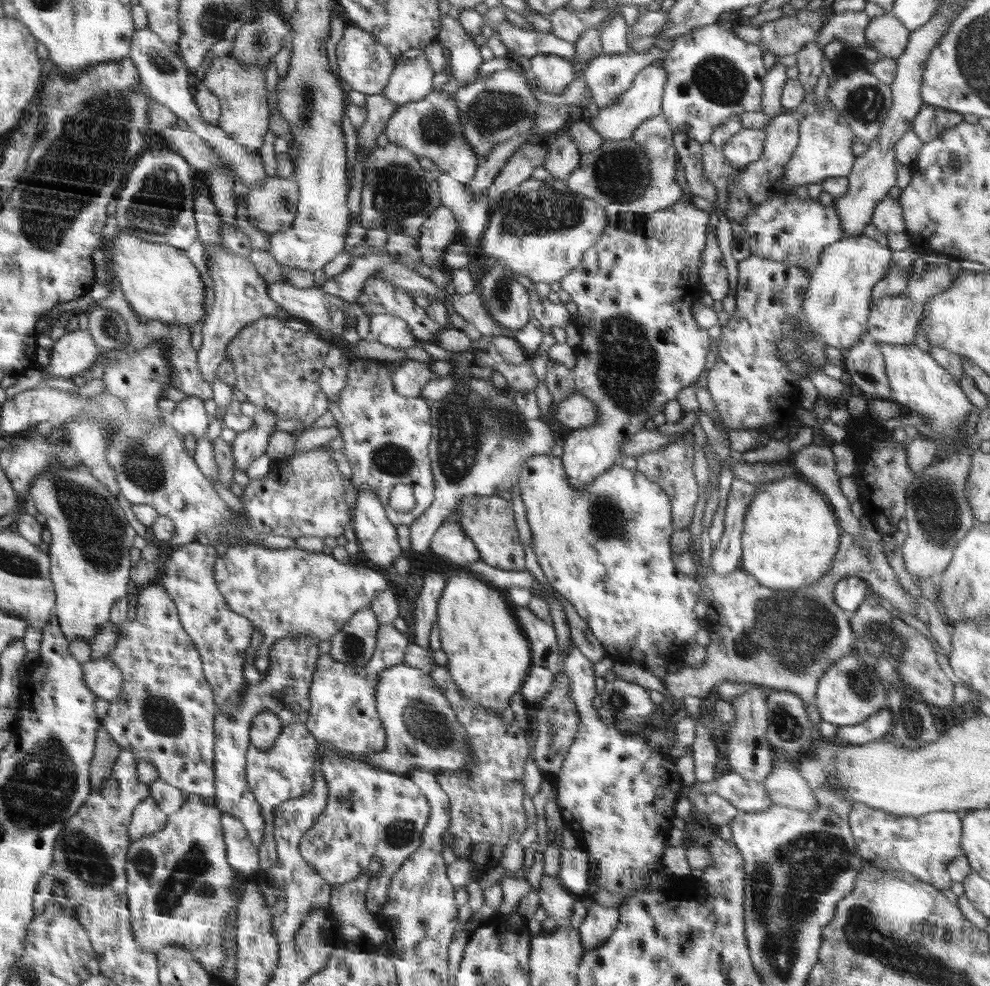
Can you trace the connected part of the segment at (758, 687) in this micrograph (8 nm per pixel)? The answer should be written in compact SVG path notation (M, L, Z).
M753 684L748 692L737 696L731 702L736 708L735 719L727 725L726 750L728 752L728 764L732 771L740 774L748 782L760 782L762 784L770 769L772 769L773 752L766 737L767 732L767 706L766 698L770 688L762 684Z

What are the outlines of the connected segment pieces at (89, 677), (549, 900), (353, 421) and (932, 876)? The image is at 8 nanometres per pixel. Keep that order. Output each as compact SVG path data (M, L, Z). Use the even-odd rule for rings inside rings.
M92 659L82 664L85 683L99 698L114 702L121 692L123 674L110 659Z
M542 874L538 896L540 907L554 919L558 928L570 926L574 904L574 895L571 892L564 888L556 878Z
M355 358L351 359L349 363L349 367L347 370L347 379L345 387L342 388L342 393L340 393L340 397L338 397L338 401L328 401L328 408L329 412L332 412L334 415L334 418L337 422L337 428L341 432L340 436L344 439L344 456L350 461L351 467L352 467L352 476L354 479L353 485L357 490L360 489L366 489L368 491L372 491L373 493L376 493L376 496L381 500L382 506L384 507L385 513L387 514L387 517L393 522L394 526L398 527L401 524L411 525L412 521L415 521L418 516L422 514L431 504L433 501L434 496L434 477L433 472L431 471L431 460L429 457L429 442L432 438L432 425L431 425L431 411L428 404L426 404L425 400L422 399L420 396L415 398L410 397L402 397L402 395L396 393L394 391L394 385L392 384L391 374L393 372L393 368L396 365L393 365L391 363L380 363L376 362L374 360L368 360L363 358ZM397 484L403 484L406 486L409 486L412 489L413 495L415 496L415 501L417 502L414 505L414 508L412 510L406 510L406 512L396 512L394 508L390 508L390 504L388 504L388 495L390 494L390 491L392 490L393 486L396 486Z
M854 803L848 822L865 864L891 873L908 872L938 890L951 888L947 864L956 856L964 855L961 847L962 818L957 813L941 811L908 817Z

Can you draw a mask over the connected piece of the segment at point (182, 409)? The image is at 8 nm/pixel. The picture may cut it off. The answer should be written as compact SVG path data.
M188 395L167 418L182 439L192 436L198 441L206 436L211 417L206 413L204 406L200 398Z

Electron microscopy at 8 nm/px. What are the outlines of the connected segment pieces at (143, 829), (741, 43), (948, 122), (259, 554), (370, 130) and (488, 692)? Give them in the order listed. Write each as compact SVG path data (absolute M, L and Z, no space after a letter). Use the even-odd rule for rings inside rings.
M151 797L142 801L133 813L129 823L129 836L132 840L140 840L145 836L152 836L160 832L168 822L168 814L158 806Z
M717 22L693 28L671 41L663 60L666 84L661 100L661 115L674 132L687 134L696 142L711 140L712 131L731 116L760 112L764 67L762 49L748 43Z
M923 104L912 123L912 130L923 143L930 142L947 128L956 126L963 120L963 114L952 112L939 106Z
M234 541L222 558L216 562L217 587L234 612L241 613L252 621L253 627L262 632L262 642L255 652L253 665L263 673L270 666L269 652L273 644L281 638L301 639L313 636L319 642L332 638L360 609L371 605L371 600L388 585L383 573L351 563L338 562L333 555L321 552L308 552L300 548L272 549L249 542Z
M382 93L367 95L366 102L366 122L357 130L357 144L362 144L370 152L370 148L376 148L376 138L385 132L387 122L397 111L397 106Z
M455 567L454 570L456 568L464 572L456 572L454 576L448 574L448 580L437 604L441 649L448 658L446 667L466 700L500 712L510 704L512 696L519 692L532 667L530 645L515 619L514 605L507 600L502 590L492 587L465 569Z

